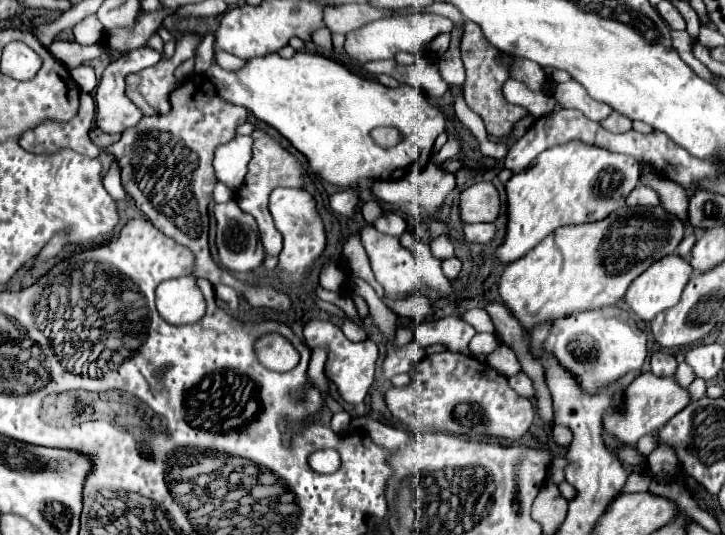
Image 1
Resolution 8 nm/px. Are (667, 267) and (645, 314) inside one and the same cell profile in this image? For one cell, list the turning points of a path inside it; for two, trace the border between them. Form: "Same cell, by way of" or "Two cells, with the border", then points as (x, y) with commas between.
Same cell, by way of (660, 304)

